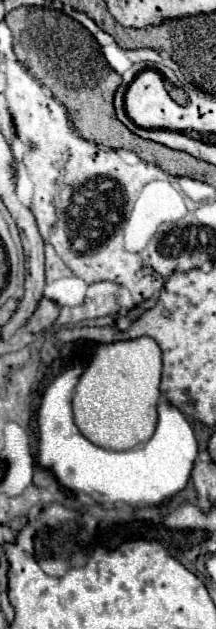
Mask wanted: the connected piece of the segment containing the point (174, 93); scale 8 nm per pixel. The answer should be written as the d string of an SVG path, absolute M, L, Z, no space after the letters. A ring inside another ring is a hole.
M166 80L166 82L164 82L164 86L166 86L166 90L168 90L168 94L172 96L172 100L174 100L174 102L178 102L178 104L186 104L186 102L188 102L188 96L186 96L186 92L184 92L182 88L174 86L170 80Z

